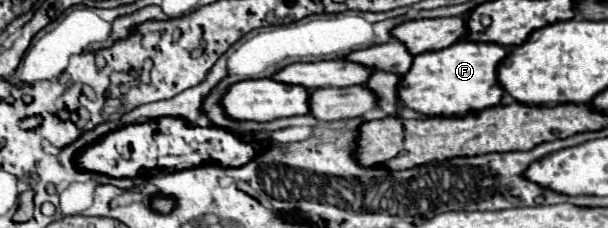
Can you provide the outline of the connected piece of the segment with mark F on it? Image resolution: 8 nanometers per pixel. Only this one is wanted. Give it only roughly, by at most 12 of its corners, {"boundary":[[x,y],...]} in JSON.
{"boundary":[[456,42],[414,64],[402,106],[462,118],[498,106],[492,42]]}

